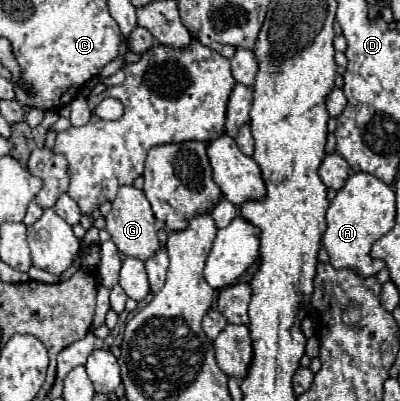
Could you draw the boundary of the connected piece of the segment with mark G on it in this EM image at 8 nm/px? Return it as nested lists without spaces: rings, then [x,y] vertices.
[[[121,187],[119,189],[119,193],[117,193],[115,201],[113,201],[111,213],[107,215],[107,231],[111,235],[111,241],[117,245],[117,249],[123,255],[147,261],[161,249],[159,239],[157,239],[155,215],[151,211],[151,203],[147,201],[145,193],[135,189],[135,187]]]

